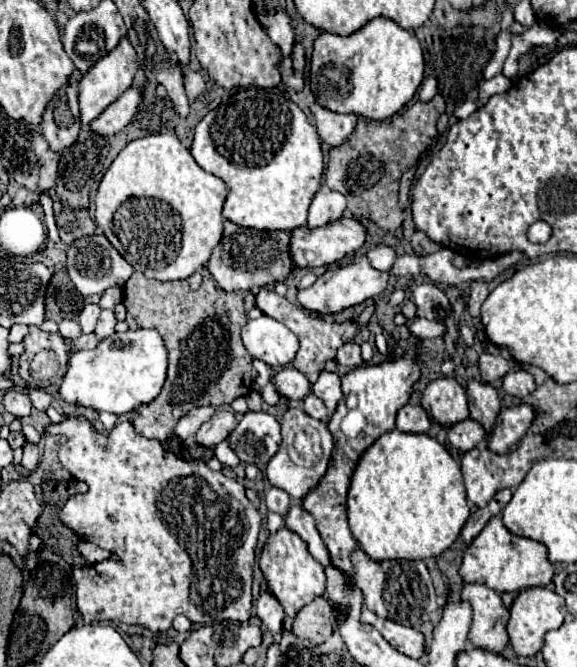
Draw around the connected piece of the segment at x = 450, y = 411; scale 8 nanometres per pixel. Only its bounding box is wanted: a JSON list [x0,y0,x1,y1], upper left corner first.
[421,377,469,427]

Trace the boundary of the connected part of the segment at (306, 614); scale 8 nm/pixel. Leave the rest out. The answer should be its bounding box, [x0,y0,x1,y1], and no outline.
[293,597,333,645]

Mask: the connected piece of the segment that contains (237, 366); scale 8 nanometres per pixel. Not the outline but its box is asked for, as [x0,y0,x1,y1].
[125,273,253,441]

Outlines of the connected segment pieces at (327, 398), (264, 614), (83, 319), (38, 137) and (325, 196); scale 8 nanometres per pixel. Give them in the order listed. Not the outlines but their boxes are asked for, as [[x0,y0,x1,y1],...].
[[311,371,343,417],[257,587,285,633],[79,303,101,335],[29,133,59,193],[309,187,347,229]]

